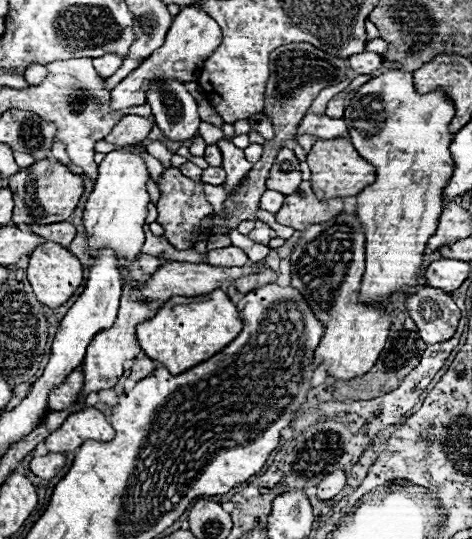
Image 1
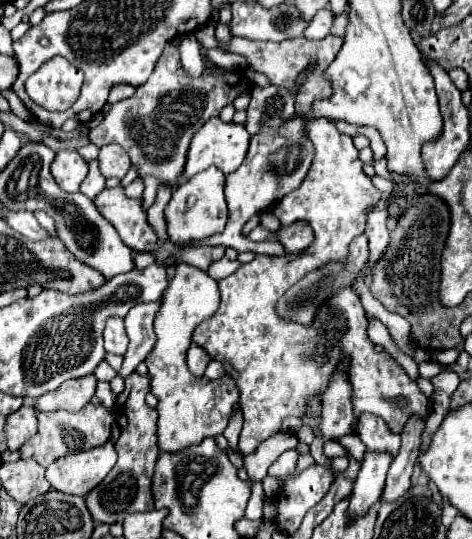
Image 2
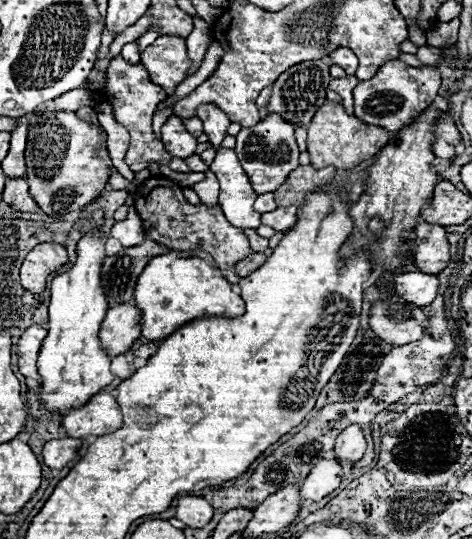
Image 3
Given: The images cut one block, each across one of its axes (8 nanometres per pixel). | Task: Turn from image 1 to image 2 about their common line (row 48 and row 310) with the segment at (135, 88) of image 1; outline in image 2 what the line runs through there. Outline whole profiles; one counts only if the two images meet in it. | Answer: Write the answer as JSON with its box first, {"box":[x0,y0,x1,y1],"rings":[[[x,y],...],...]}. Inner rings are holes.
{"box":[144,264,240,452],"rings":[[[188,264],[176,266],[172,282],[162,296],[162,306],[154,318],[156,344],[144,360],[152,380],[150,392],[158,398],[158,446],[162,450],[176,452],[184,446],[202,442],[206,436],[222,434],[238,408],[240,390],[230,376],[218,380],[208,380],[204,376],[196,378],[186,366],[186,350],[192,342],[192,332],[204,318],[216,312],[218,302],[220,290],[214,278]]]}

